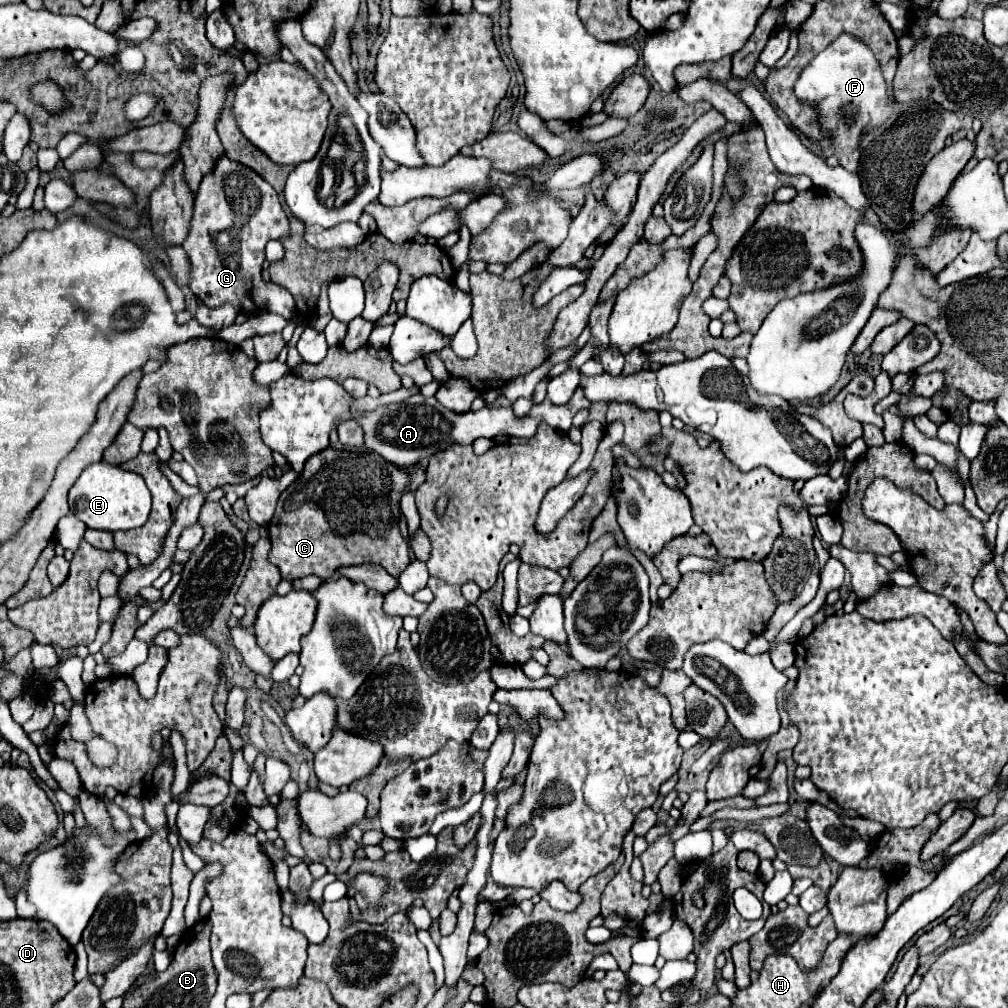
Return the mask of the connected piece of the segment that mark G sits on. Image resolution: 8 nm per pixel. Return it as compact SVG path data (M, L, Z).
M222 155L198 187L192 229L182 245L192 263L190 291L212 309L230 303L246 315L270 311L284 319L292 319L296 313L292 293L280 285L266 283L260 275L264 245L270 239L280 239L288 233L290 223L274 187L256 171Z

